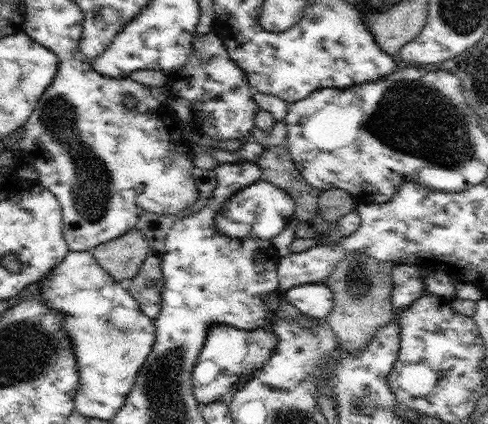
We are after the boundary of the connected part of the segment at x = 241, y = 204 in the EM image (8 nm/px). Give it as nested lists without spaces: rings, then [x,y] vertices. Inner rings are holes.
[[[260,180],[251,186],[238,190],[218,209],[215,219],[218,231],[229,238],[272,239],[289,224],[294,216],[296,202],[278,186],[267,180]]]

